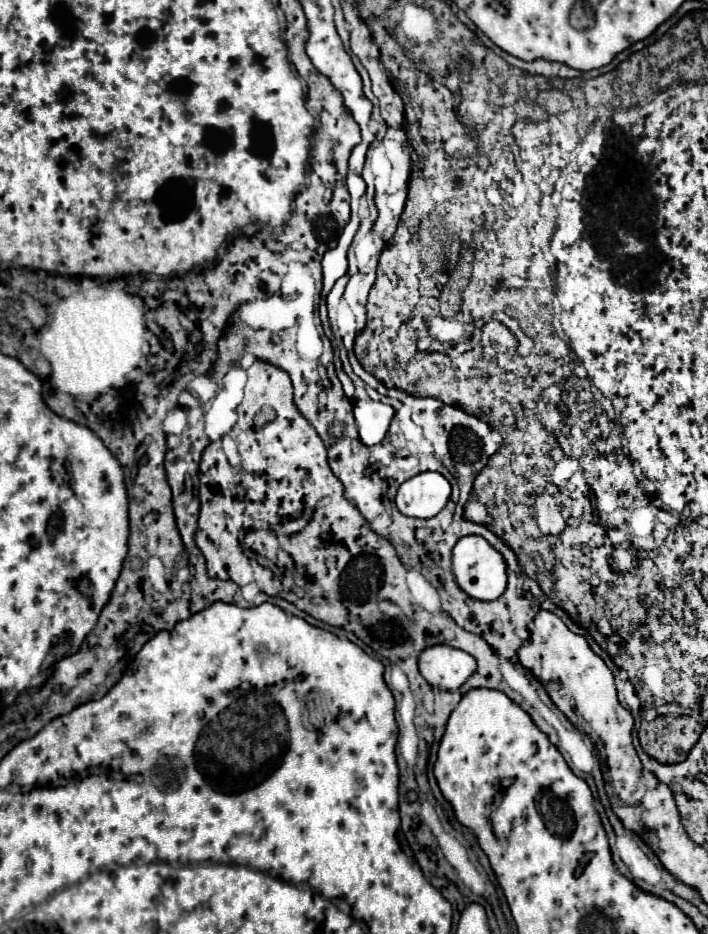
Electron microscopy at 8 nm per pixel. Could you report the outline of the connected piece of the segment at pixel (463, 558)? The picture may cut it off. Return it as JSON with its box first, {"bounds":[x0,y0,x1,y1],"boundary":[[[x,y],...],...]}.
{"bounds":[452,535,506,601],"boundary":[[[480,535],[462,537],[452,549],[452,571],[456,575],[458,587],[472,599],[494,601],[506,589],[506,561],[502,555]]]}

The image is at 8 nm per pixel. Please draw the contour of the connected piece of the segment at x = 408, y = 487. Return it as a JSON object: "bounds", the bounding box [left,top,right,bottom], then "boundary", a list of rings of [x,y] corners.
{"bounds":[396,473,450,519],"boundary":[[[420,473],[404,481],[396,495],[396,507],[402,515],[430,519],[444,509],[450,497],[450,483],[440,473]]]}

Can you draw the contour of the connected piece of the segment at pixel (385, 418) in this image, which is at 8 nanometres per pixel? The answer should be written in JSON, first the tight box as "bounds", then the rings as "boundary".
{"bounds":[354,399,394,445],"boundary":[[[354,399],[354,417],[358,425],[358,433],[364,445],[376,445],[384,439],[390,421],[394,417],[394,409],[380,401],[358,401]]]}

